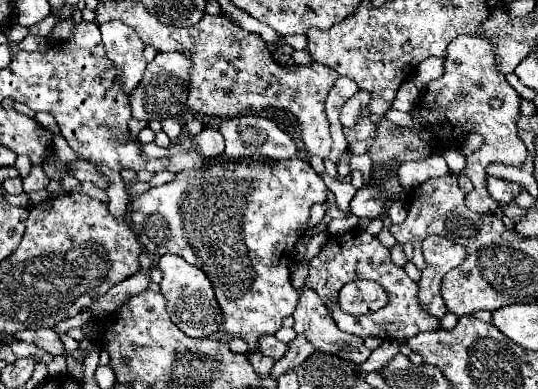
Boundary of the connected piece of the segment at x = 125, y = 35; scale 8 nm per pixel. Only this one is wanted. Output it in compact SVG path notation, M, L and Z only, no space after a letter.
M119 21L103 23L101 35L105 45L105 55L111 59L113 67L119 71L123 93L131 97L147 67L147 61L143 57L145 43L139 39L139 35L135 35L131 27Z

